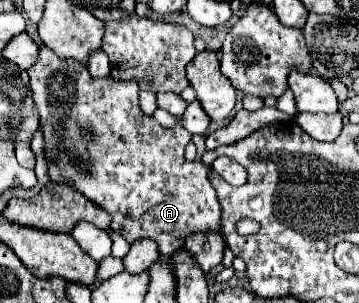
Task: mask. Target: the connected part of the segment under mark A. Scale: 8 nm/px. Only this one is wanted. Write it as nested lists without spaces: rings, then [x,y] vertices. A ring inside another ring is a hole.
[[[40,45],[40,57],[28,75],[34,103],[40,111],[50,179],[74,185],[88,199],[104,207],[112,215],[112,231],[128,243],[140,237],[154,239],[162,255],[182,249],[186,235],[194,231],[220,231],[220,203],[208,181],[208,167],[200,161],[186,161],[184,157],[190,133],[180,125],[180,119],[176,119],[174,127],[162,127],[152,115],[146,115],[138,99],[142,91],[138,81],[120,81],[112,75],[92,77],[84,65],[56,57],[46,45]],[[66,149],[72,149],[74,155],[62,157],[60,153]]]

